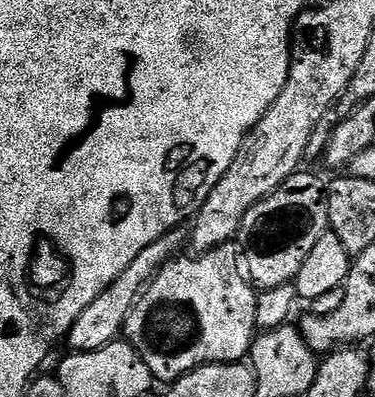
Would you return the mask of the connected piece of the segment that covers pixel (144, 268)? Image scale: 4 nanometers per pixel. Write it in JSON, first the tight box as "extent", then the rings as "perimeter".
{"extent":[67,226,187,352],"perimeter":[[[180,226],[174,227],[172,231],[159,237],[151,245],[147,245],[147,249],[143,249],[139,253],[139,257],[135,257],[135,261],[131,261],[127,270],[106,291],[99,293],[99,297],[95,297],[95,301],[91,301],[91,305],[87,305],[87,309],[83,309],[83,313],[79,313],[75,325],[71,325],[67,336],[68,350],[70,352],[94,351],[103,349],[107,344],[114,342],[124,332],[125,322],[129,311],[137,301],[137,296],[145,290],[149,280],[161,270],[161,266],[180,252],[177,250],[184,243],[186,246],[187,231],[184,226]]]}

